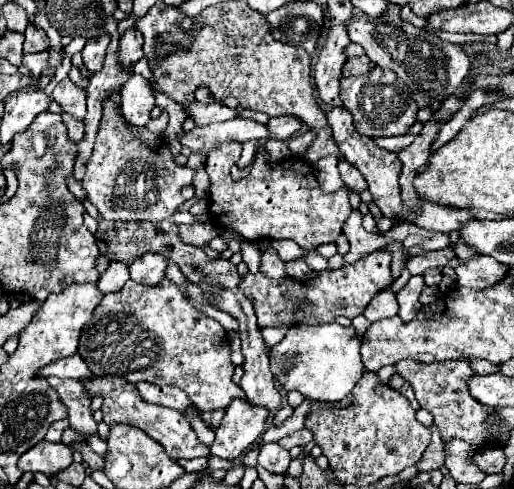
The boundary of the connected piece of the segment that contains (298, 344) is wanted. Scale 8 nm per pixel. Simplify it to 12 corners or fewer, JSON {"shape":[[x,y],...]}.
{"shape":[[293,326],[271,348],[289,392],[337,402],[361,380],[353,326]]}

